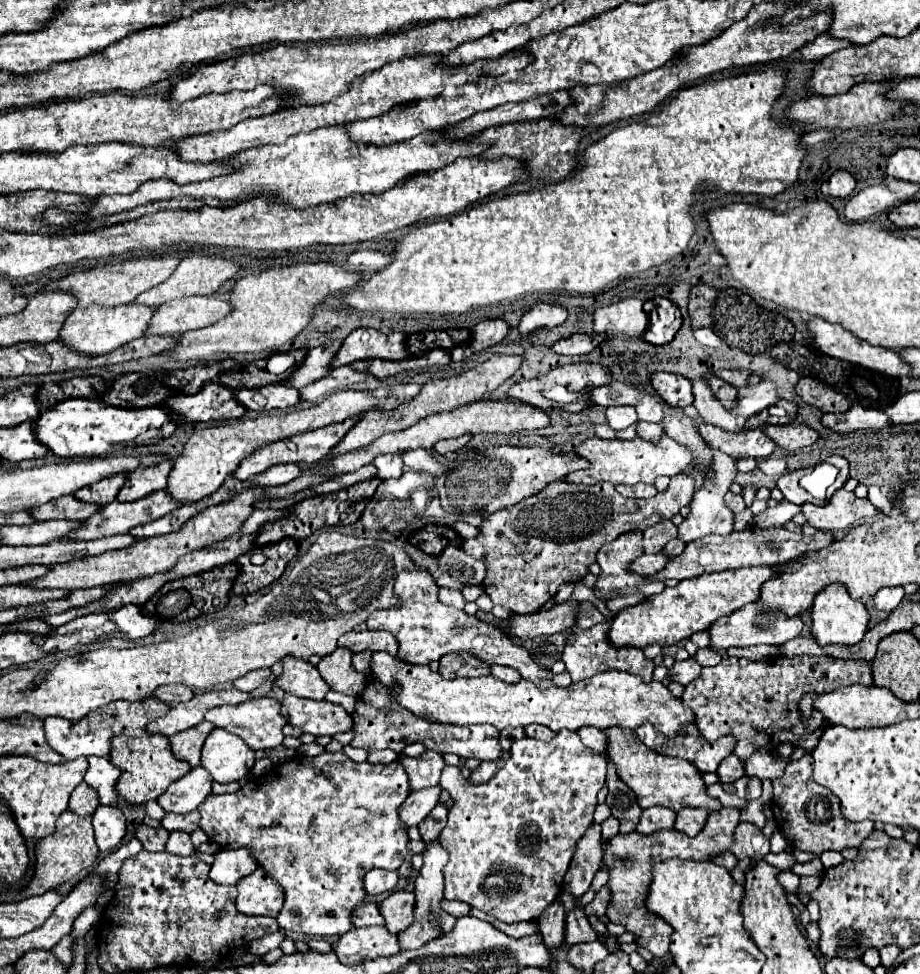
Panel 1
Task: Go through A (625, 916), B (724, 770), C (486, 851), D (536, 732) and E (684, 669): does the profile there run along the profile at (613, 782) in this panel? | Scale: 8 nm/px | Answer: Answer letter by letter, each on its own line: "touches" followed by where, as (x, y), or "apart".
A: touches (626, 833)
B: apart
C: touches (606, 771)
D: apart
E: apart

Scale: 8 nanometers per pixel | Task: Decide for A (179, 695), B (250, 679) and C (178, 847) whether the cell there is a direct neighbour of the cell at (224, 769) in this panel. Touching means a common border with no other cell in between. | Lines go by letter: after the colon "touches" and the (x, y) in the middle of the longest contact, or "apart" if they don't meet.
A: apart
B: apart
C: apart

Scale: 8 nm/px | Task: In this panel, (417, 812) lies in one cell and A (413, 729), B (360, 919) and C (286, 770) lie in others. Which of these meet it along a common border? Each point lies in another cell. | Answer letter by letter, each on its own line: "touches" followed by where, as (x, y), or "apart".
A: apart
B: apart
C: touches (398, 812)

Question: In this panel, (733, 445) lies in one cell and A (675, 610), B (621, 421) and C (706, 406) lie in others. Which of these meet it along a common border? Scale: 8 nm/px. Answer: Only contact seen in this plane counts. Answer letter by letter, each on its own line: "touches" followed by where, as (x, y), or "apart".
A: apart
B: apart
C: touches (722, 428)

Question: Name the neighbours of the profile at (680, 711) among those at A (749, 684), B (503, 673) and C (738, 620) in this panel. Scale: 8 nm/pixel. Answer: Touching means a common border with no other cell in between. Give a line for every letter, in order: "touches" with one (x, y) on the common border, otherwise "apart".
A: touches (691, 710)
B: touches (504, 680)
C: apart

